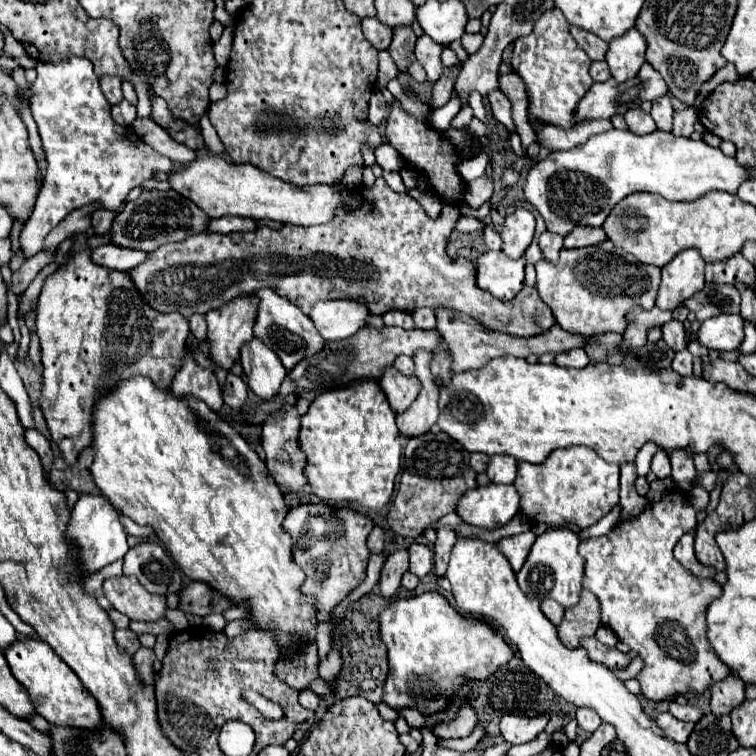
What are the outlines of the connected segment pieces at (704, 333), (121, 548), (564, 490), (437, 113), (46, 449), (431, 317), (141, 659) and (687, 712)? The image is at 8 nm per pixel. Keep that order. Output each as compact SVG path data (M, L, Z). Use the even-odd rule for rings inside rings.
M733 313L711 317L701 323L701 329L695 337L707 349L735 351L743 341L743 319L741 315Z
M83 493L79 497L79 501L75 503L73 511L71 511L71 521L69 521L69 531L67 531L69 539L73 539L73 543L77 543L81 561L85 563L83 571L89 575L93 571L103 569L105 565L123 559L125 553L129 551L127 545L127 531L121 523L121 511L115 509L109 499L105 499L103 495L93 495L93 493Z
M575 445L555 449L541 465L519 461L515 485L521 495L521 511L525 517L535 519L535 523L557 527L573 523L585 529L619 503L619 465L607 463L591 447Z
M453 91L452 96L444 107L431 111L429 115L429 124L439 131L445 132L450 128L452 119L460 111L460 101L458 95Z
M31 427L31 429L25 429L25 441L37 451L37 455L41 457L41 463L47 471L53 463L53 451L51 451L51 443L47 441L47 437L43 437L37 429Z
M427 307L417 309L417 311L413 311L413 319L415 319L415 325L419 329L435 329L435 313L433 313L433 309L427 309Z
M141 647L133 655L133 663L135 663L135 667L137 667L137 671L145 683L153 683L153 669L151 669L153 661L155 661L155 651L147 649L147 647Z
M671 701L671 705L669 705L669 713L681 721L691 721L691 723L697 723L703 717L703 709L699 705L691 705L691 703L679 705L675 701Z

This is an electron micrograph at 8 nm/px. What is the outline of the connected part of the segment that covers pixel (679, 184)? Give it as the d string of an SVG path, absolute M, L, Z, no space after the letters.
M611 129L599 135L593 135L587 139L587 143L569 149L569 151L555 151L549 153L545 159L537 161L527 177L525 177L525 199L541 213L545 219L547 231L567 235L577 225L589 225L589 227L601 227L607 219L609 211L627 195L637 191L657 193L669 201L693 201L709 191L725 191L735 193L737 187L749 179L747 167L739 165L735 157L723 155L721 149L709 147L705 141L695 141L691 137L675 137L673 133L665 131L653 131L649 135L637 137L629 129L619 131Z

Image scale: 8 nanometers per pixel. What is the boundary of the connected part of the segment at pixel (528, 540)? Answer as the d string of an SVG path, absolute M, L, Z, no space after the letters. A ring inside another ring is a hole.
M525 531L525 533L513 535L513 537L505 537L505 539L501 539L497 543L499 551L509 559L509 563L511 563L515 573L523 567L533 541L535 541L535 533L533 531Z

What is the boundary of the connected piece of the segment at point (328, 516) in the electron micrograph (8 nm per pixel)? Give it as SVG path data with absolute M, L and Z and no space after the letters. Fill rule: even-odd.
M297 505L289 509L283 529L293 537L293 561L305 571L301 593L315 597L319 615L331 613L365 579L367 535L373 529L373 521L351 507Z

